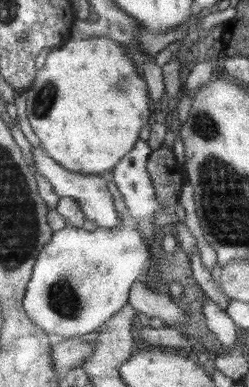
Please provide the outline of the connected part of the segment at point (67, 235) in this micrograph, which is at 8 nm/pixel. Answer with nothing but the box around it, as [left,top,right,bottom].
[26,223,148,339]

